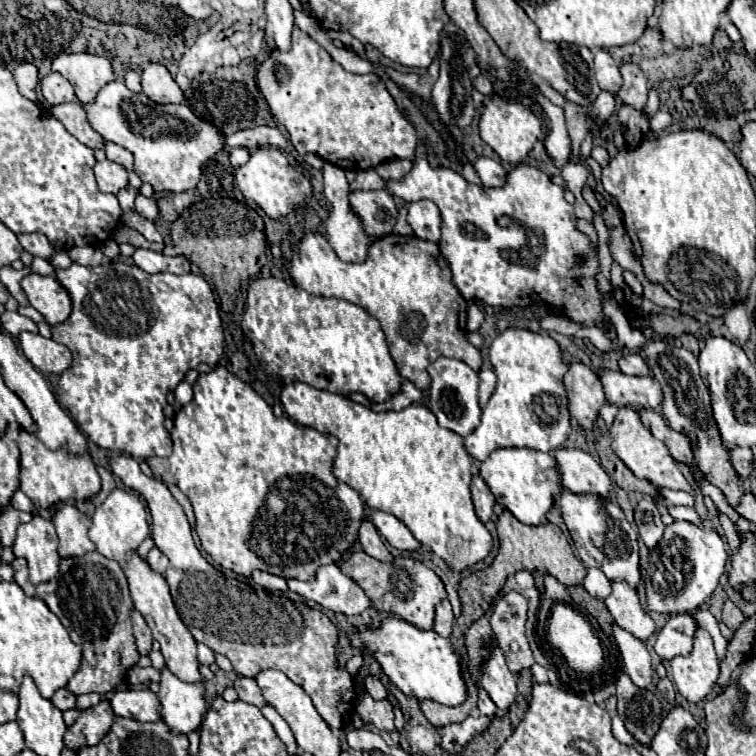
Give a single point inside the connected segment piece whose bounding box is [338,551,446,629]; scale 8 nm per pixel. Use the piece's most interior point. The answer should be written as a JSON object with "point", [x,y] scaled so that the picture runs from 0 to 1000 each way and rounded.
{"point":[537,776]}

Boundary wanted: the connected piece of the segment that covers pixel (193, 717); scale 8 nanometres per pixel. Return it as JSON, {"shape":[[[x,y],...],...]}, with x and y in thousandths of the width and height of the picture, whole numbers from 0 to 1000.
{"shape":[[[222,885],[214,888],[212,906],[212,951],[222,964],[230,972],[249,972],[262,964],[272,940],[270,906],[243,903]]]}

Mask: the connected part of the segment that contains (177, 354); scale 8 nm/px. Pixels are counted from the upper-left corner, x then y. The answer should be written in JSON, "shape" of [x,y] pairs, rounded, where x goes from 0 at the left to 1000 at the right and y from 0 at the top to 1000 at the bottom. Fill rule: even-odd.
{"shape":[[[148,343],[127,353],[95,348],[90,356],[74,356],[71,366],[95,396],[93,419],[69,435],[69,448],[95,464],[95,483],[77,504],[77,533],[93,544],[95,554],[130,591],[169,599],[177,607],[222,604],[228,599],[228,583],[214,562],[220,520],[230,517],[246,493],[259,488],[265,480],[286,485],[296,467],[294,425],[278,377],[267,364],[198,364],[159,343]]]}

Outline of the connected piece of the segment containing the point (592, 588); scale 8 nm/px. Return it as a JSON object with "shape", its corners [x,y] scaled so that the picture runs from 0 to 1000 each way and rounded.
{"shape":[[[780,750],[772,769],[770,769],[770,776],[783,787],[783,790],[791,790],[791,792],[799,792],[807,787],[807,766],[788,750]]]}

